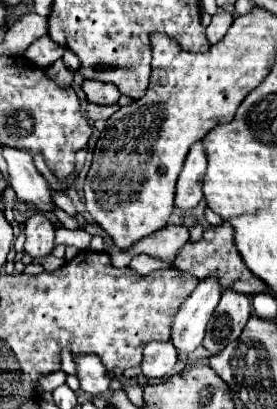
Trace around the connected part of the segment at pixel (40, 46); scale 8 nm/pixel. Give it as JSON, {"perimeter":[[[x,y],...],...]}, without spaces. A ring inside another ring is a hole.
{"perimeter":[[[45,35],[29,45],[29,49],[25,51],[25,57],[31,63],[35,63],[39,69],[47,69],[63,55],[63,51],[65,49],[61,45],[57,45],[49,35]]]}

